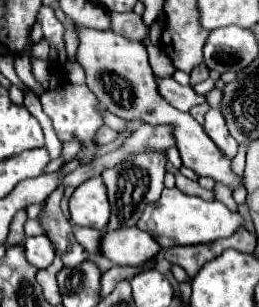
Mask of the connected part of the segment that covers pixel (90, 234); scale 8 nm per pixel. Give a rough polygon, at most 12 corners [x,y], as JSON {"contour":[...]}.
{"contour":[[73,226],[77,242],[87,252],[99,252],[101,232]]}

